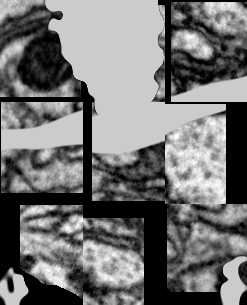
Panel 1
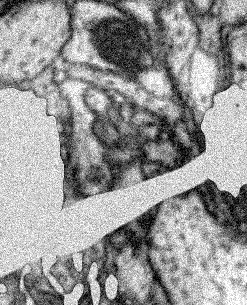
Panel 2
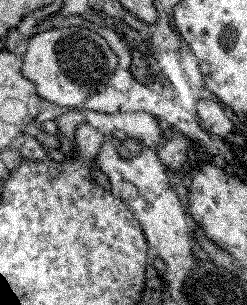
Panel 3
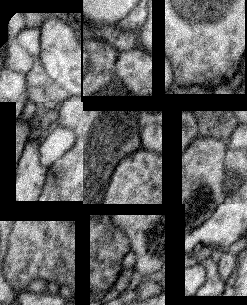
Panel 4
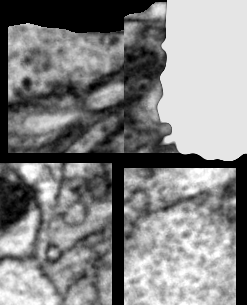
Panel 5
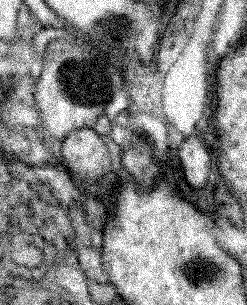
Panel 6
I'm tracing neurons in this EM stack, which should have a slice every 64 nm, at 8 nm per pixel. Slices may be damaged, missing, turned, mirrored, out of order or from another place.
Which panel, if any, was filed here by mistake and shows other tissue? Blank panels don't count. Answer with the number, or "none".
4

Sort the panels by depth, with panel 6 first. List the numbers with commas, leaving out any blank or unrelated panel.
6, 1, 2, 5, 3

